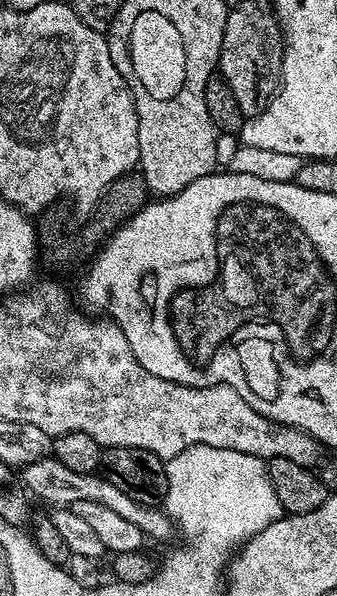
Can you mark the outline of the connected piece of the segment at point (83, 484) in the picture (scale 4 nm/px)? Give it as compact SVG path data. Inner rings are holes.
M50 457L20 468L19 478L26 492L34 500L42 499L45 503L53 503L54 508L72 508L73 504L79 501L99 501L99 505L107 505L107 509L119 513L119 517L131 521L131 525L140 529L142 536L149 538L150 535L153 539L165 539L169 534L174 534L173 522L160 506L144 507L141 503L131 501L131 497L127 497L127 493L115 489L115 485L111 485L111 481L107 481L99 473L75 473L73 470L67 469L67 465L63 465L63 461Z

